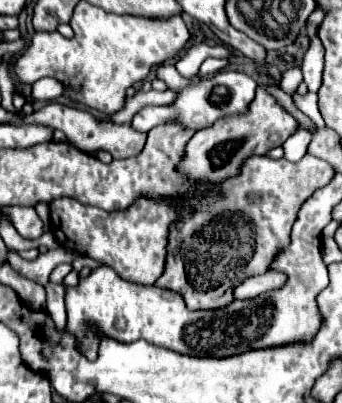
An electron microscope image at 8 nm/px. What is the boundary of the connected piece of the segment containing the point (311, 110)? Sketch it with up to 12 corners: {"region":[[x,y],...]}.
{"region":[[294,94],[294,102],[318,128],[326,128],[316,94],[304,98]]}

